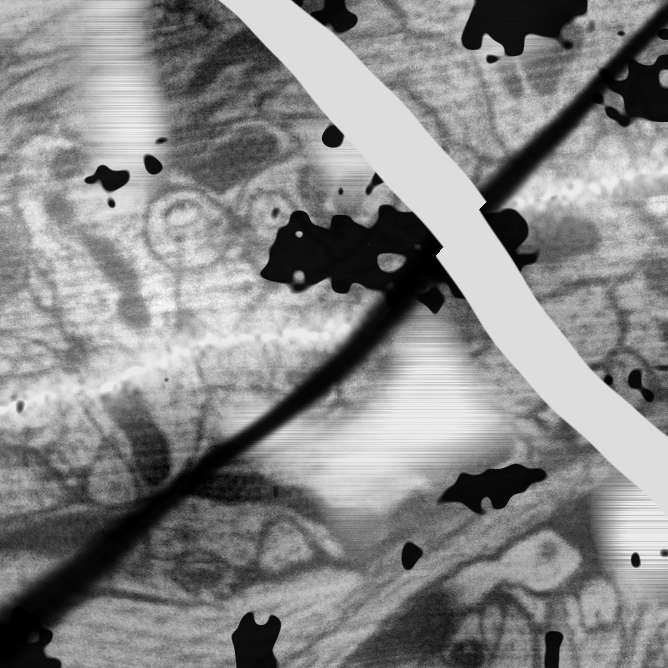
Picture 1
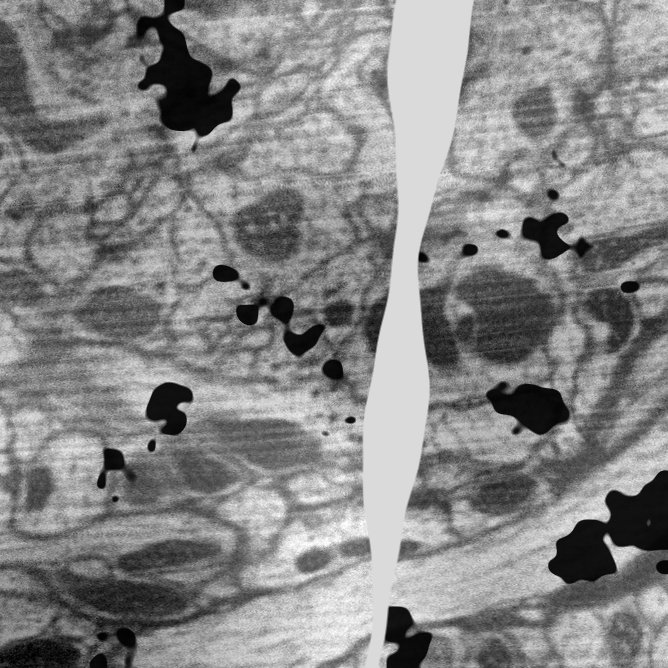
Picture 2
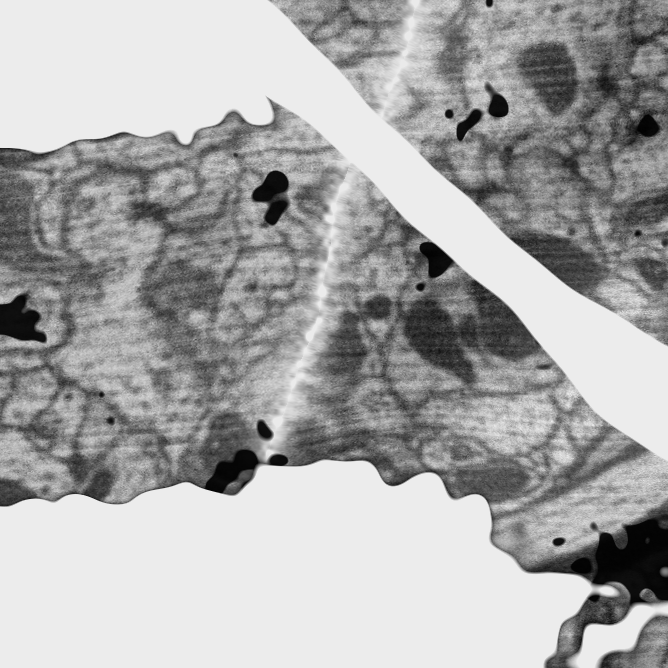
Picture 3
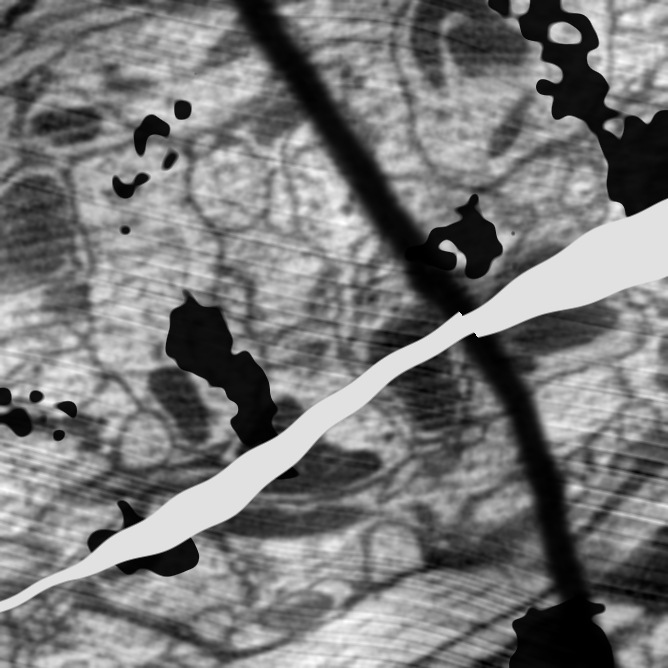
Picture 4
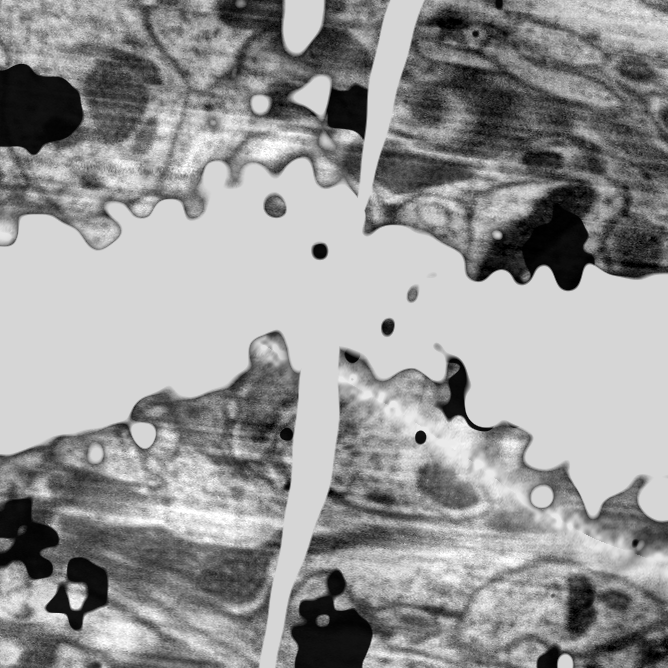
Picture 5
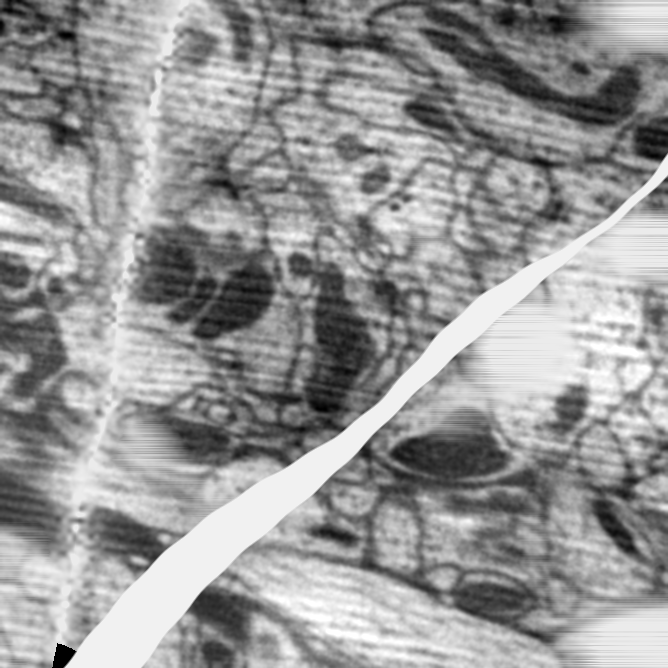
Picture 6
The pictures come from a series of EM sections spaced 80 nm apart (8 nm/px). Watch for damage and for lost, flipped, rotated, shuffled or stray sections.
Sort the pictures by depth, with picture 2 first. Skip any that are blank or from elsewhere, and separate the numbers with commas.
2, 3, 6, 4, 1, 5

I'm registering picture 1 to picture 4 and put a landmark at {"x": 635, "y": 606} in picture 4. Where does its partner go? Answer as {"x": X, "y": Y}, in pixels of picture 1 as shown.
{"x": 563, "y": 553}

